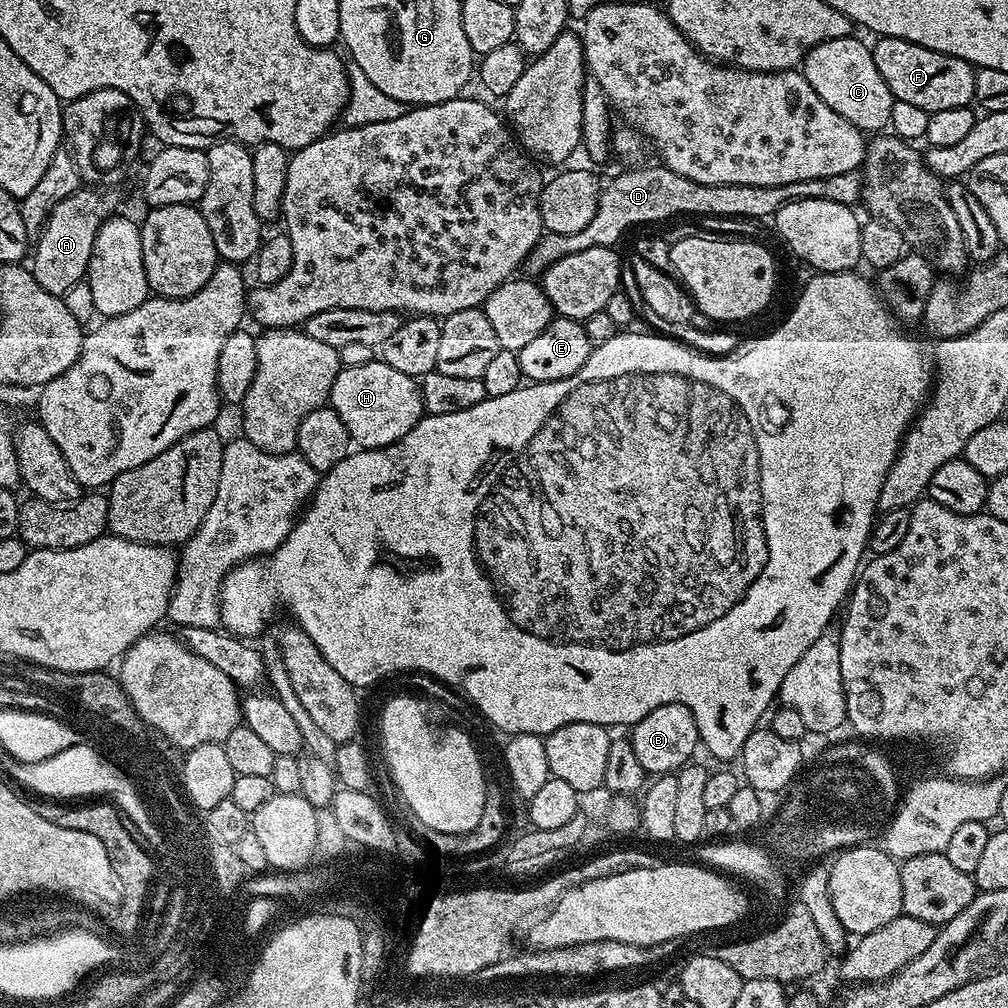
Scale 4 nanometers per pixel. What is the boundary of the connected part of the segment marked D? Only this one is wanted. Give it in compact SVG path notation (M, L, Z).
M655 167L632 168L629 172L618 173L609 184L605 183L600 190L598 210L594 210L594 218L590 218L589 224L583 230L578 230L578 234L544 232L525 257L523 271L542 274L550 265L558 262L558 258L566 258L566 254L619 245L627 228L635 224L656 224L679 212L684 216L741 216L744 220L764 220L767 216L768 219L775 217L782 206L795 200L822 198L828 202L856 206L864 195L864 178L859 171L834 174L830 178L810 178L806 182L792 182L786 186L730 186L694 182L690 178L682 178L682 174L674 174L674 170L669 168Z

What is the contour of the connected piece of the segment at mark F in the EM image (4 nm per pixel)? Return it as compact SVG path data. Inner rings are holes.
M881 36L871 45L874 66L882 74L886 86L890 86L893 101L910 102L928 112L954 110L957 106L969 107L975 101L974 74L976 68L954 54L942 54L938 50L926 50L906 38Z

